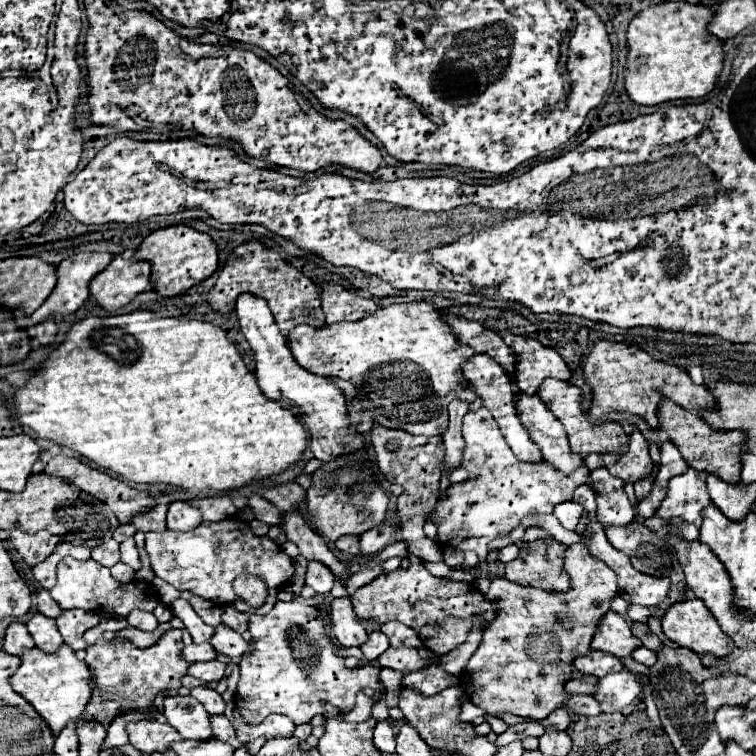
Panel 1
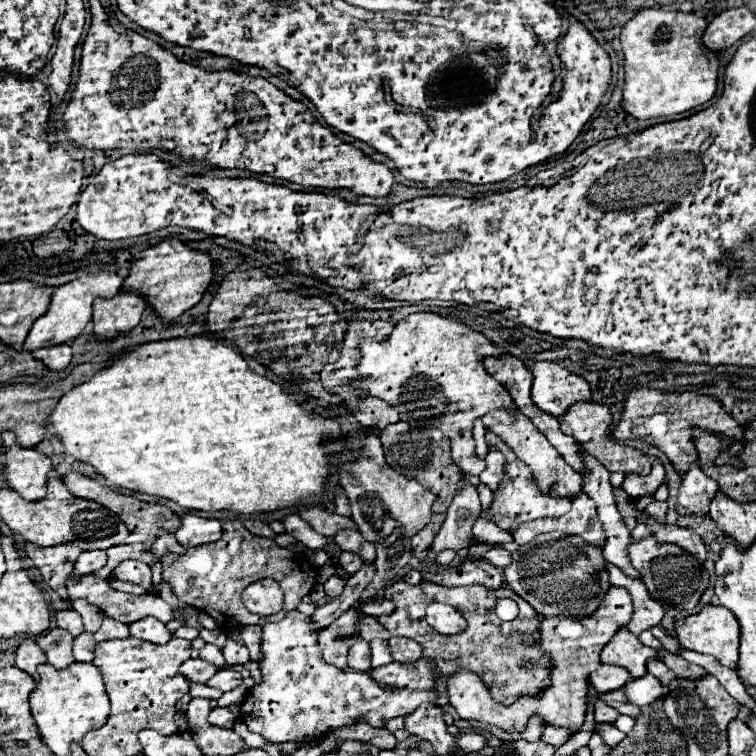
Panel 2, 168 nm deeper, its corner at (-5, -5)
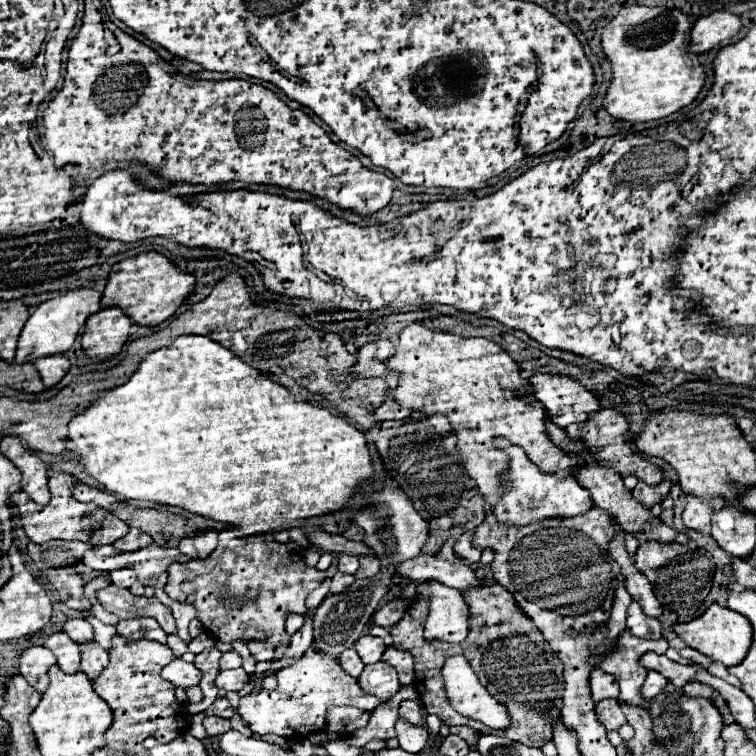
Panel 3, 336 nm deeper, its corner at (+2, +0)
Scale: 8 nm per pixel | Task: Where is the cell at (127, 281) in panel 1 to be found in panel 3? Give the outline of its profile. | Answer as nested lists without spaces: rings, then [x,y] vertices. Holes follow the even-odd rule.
[[[105,308],[89,316],[81,336],[85,354],[91,360],[109,360],[123,350],[129,338],[129,318],[119,308]]]

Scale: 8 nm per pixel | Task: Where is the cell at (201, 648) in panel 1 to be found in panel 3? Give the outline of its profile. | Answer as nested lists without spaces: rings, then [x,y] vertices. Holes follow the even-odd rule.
[[[181,658],[173,660],[171,664],[167,664],[161,672],[161,676],[171,682],[173,686],[177,688],[191,688],[191,686],[197,686],[199,680],[201,680],[201,670],[195,668],[195,664],[189,664]]]

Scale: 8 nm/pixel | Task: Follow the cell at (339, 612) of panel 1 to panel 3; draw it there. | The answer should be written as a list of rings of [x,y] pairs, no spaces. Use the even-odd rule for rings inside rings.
[[[347,648],[347,650],[341,652],[339,664],[341,664],[341,668],[343,668],[349,676],[353,676],[353,678],[359,678],[359,676],[361,676],[361,670],[365,668],[365,664],[361,662],[359,654],[357,654],[353,648]]]

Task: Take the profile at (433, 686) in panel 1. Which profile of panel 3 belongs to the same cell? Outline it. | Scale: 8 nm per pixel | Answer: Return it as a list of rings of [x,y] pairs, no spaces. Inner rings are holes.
[[[315,650],[305,652],[303,658],[293,666],[279,670],[275,678],[279,680],[277,690],[247,694],[241,698],[237,710],[239,716],[259,736],[277,734],[283,738],[307,738],[309,734],[325,728],[325,714],[331,706],[355,706],[373,712],[381,704],[379,698],[365,694],[349,674],[341,672],[339,662],[335,662],[331,656],[329,660],[321,660]]]

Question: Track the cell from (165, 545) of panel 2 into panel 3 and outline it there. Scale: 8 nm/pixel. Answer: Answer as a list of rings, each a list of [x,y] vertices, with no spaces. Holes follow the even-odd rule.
[[[151,544],[131,554],[127,566],[137,572],[137,580],[143,586],[163,588],[167,582],[167,570],[173,562],[181,562],[181,552],[177,548],[161,548]]]

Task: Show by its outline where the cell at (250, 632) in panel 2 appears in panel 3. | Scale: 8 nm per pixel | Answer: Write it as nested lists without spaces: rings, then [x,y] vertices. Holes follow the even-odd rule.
[[[249,642],[247,644],[251,656],[257,660],[257,662],[269,662],[269,660],[275,660],[275,648],[271,642]]]

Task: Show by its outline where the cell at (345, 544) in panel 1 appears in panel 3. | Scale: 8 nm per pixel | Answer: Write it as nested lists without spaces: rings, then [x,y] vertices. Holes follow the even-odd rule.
[[[341,554],[339,556],[339,570],[345,572],[345,574],[355,574],[359,568],[359,558],[357,556],[347,556],[347,554]]]

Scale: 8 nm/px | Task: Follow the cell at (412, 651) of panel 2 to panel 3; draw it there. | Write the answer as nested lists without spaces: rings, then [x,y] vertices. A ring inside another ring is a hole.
[[[387,648],[381,660],[391,664],[397,670],[401,684],[413,684],[413,656],[409,652],[403,652],[397,648]]]

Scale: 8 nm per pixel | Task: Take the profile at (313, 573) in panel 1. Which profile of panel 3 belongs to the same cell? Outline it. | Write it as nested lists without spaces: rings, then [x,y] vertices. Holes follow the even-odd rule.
[[[337,572],[337,574],[333,576],[333,580],[331,580],[331,592],[333,592],[333,594],[343,592],[343,590],[347,590],[353,582],[355,582],[355,576],[351,576],[351,574],[343,574],[343,572]]]

